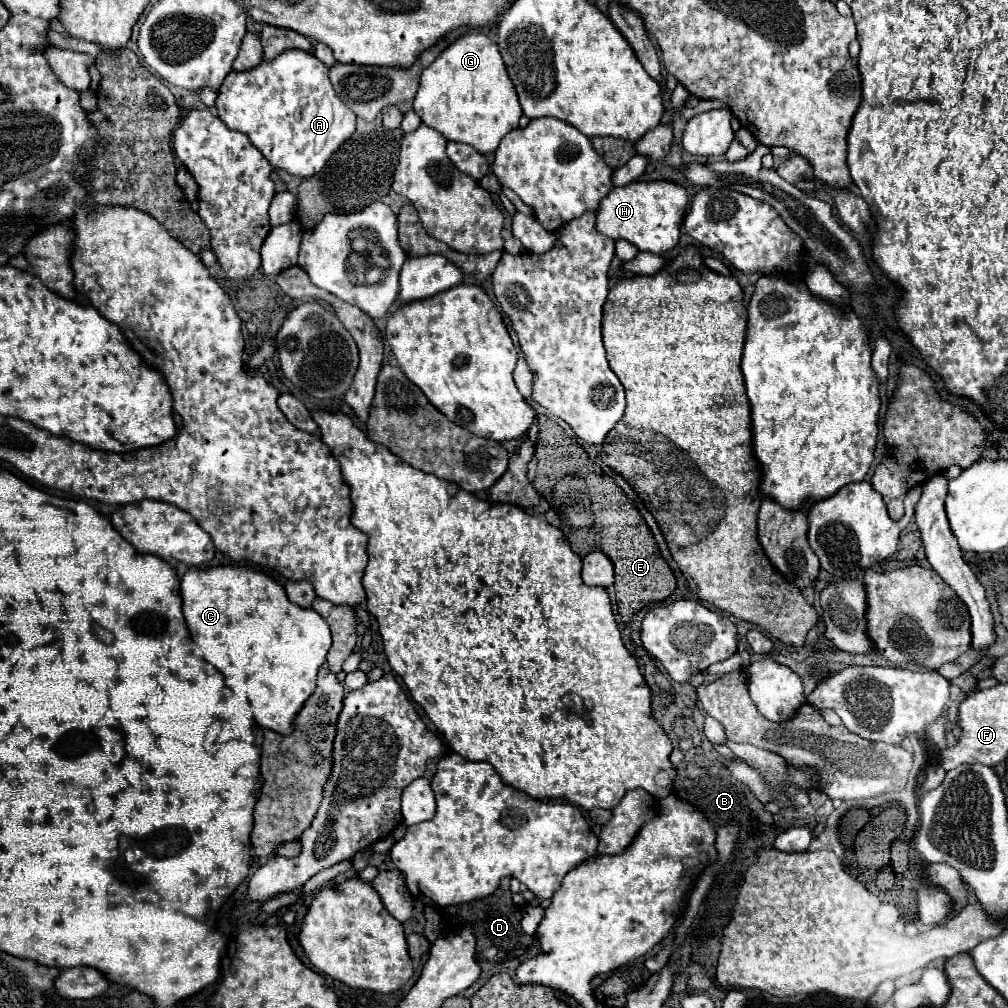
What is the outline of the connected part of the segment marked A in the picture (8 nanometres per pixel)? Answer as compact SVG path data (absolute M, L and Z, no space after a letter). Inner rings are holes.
M286 50L272 62L262 62L260 66L246 72L232 70L218 90L216 110L218 118L228 128L244 132L274 168L280 168L298 178L318 174L326 166L330 156L356 130L356 114L348 110L348 106L336 96L328 78L328 68L316 56L302 50Z

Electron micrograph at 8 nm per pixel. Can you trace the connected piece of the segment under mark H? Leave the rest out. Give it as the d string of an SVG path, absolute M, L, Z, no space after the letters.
M636 180L628 186L614 188L596 210L596 230L612 240L628 240L642 252L664 254L680 240L680 224L686 212L686 190L672 182Z

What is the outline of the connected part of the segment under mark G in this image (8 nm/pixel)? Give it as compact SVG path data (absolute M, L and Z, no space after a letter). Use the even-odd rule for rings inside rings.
M484 32L462 34L422 72L420 88L414 98L414 112L426 126L440 132L446 140L470 144L480 150L480 154L496 150L500 140L510 130L518 128L522 116L498 44Z

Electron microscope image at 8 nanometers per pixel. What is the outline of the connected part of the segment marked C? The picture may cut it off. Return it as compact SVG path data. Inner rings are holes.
M246 566L190 568L182 578L180 594L192 640L200 648L202 658L222 672L226 688L238 698L248 700L254 720L260 726L266 726L274 732L292 732L292 720L314 692L318 668L324 664L330 650L332 638L328 624L316 612L312 612L312 608L292 604L286 598L284 586L272 576Z

